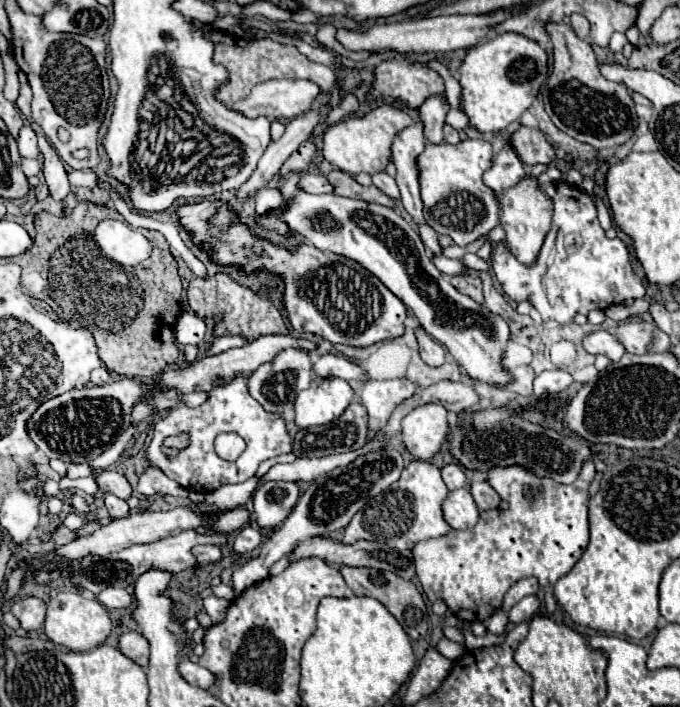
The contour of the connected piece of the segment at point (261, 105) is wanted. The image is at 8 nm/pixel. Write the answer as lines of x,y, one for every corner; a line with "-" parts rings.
270,80
270,82
254,86
246,98
234,102
230,108
238,110
246,118
266,116
268,120
272,120
272,118
290,120
294,116
304,114
312,106
312,102
318,98
318,94
320,94
320,88
310,80

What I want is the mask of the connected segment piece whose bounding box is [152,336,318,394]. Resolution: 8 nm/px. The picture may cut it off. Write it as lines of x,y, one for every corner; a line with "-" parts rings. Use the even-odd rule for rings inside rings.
262,336
262,338
250,342
242,348
232,348
232,350
218,354
218,356
204,356
204,358
196,360
192,366
186,366
180,370
166,370
156,378
156,384
152,390
170,390
172,386
180,388
184,394
194,392
194,390
212,390
214,386
226,384
226,382
234,380
236,376
250,376
258,366
272,362
276,358
276,354
280,354
282,350
288,350
288,348
312,352
318,348
318,344
304,340
304,338
292,338
292,336

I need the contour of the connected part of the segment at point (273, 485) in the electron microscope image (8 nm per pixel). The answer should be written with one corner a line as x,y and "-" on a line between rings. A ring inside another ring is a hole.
262,482
254,492
254,518
262,528
280,526
296,506
298,482

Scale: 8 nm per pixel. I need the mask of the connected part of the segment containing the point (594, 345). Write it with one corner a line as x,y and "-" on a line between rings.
598,330
598,332
588,334
582,344
590,354
594,354
594,356
604,354
612,362
618,362
626,352
626,348
618,342
618,338
614,334
610,334
610,332
606,332
606,330

